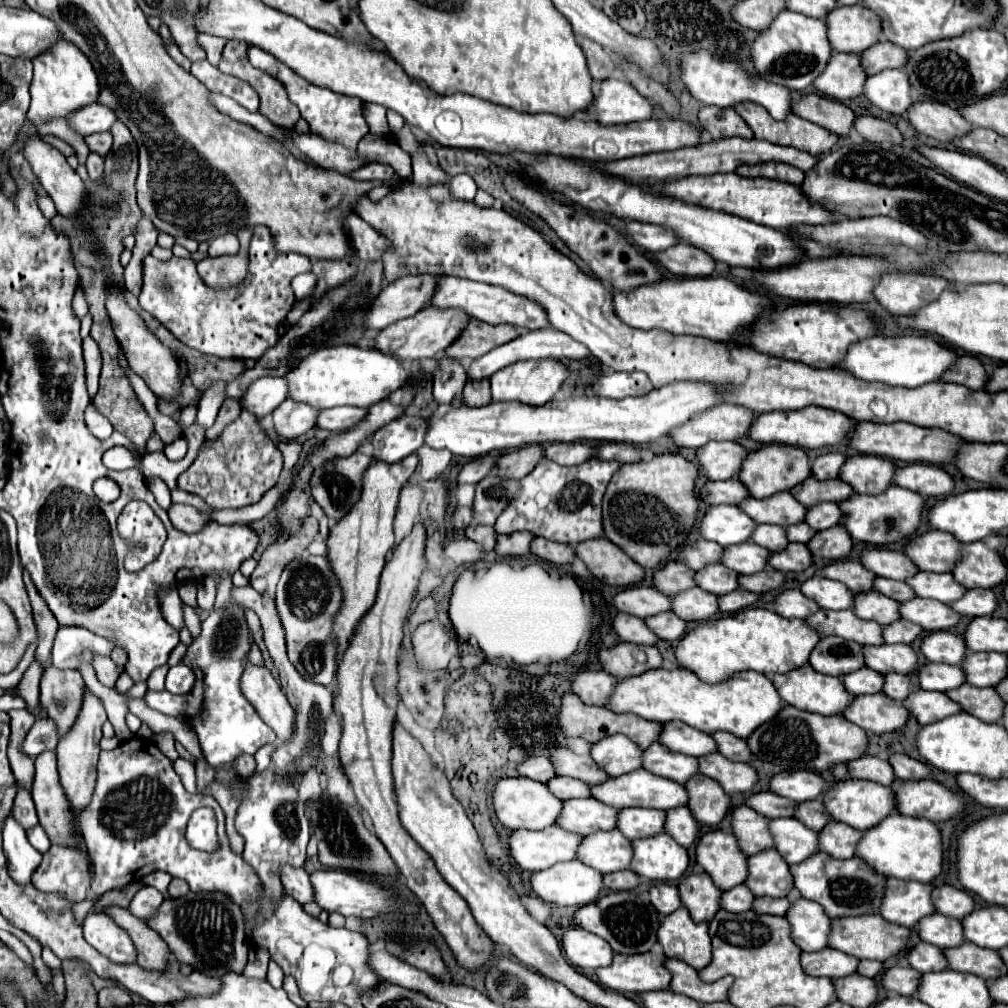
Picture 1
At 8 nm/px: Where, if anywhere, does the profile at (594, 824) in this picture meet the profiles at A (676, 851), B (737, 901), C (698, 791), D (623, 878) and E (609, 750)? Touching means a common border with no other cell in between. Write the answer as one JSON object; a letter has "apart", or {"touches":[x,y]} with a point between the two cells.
{"A":"apart","B":"apart","C":"apart","D":"apart","E":"apart"}

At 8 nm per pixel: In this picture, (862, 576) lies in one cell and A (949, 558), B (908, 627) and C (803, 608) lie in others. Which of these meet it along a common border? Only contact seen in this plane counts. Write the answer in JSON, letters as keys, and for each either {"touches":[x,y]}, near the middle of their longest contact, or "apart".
{"A":"apart","B":"apart","C":"apart"}

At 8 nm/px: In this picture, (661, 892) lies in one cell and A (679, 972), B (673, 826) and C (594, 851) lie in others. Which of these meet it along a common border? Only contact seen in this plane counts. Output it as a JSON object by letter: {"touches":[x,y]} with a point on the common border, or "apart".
{"A":"apart","B":"apart","C":"apart"}

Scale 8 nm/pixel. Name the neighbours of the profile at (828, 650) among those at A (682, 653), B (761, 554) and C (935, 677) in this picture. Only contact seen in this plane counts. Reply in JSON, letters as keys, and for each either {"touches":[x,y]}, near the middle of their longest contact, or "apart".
{"A":{"touches":[813,650]},"B":"apart","C":"apart"}

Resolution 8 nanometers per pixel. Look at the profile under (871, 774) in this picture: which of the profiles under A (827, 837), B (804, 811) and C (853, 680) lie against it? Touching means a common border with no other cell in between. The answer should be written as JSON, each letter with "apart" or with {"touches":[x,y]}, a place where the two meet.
{"A":"apart","B":"apart","C":"apart"}

